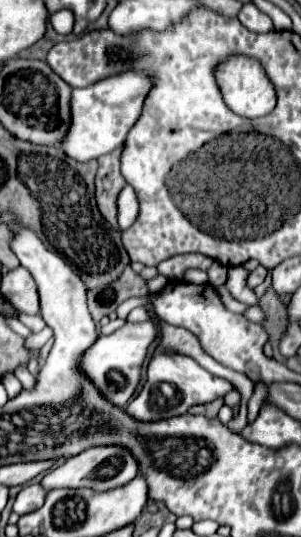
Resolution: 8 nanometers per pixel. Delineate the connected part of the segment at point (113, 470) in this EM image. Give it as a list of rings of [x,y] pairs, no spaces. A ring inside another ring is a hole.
[[[100,445],[100,447],[84,449],[82,453],[66,459],[62,465],[58,465],[54,471],[50,471],[42,479],[42,487],[44,489],[90,487],[94,491],[108,491],[108,489],[126,485],[134,477],[134,469],[138,469],[138,461],[130,453],[130,449],[120,447],[120,445]]]

